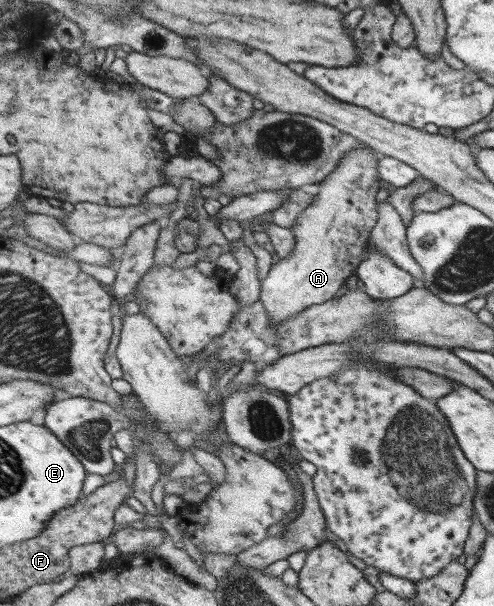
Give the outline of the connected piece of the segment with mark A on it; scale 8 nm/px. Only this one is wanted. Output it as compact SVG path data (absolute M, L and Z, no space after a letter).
M368 146L352 149L343 156L343 160L319 186L319 193L314 202L295 220L293 233L296 248L293 254L284 260L272 264L268 274L262 282L261 302L267 308L273 323L288 320L299 315L314 305L322 304L334 298L336 292L342 288L346 278L354 275L360 263L369 251L369 243L379 221L378 193L384 184L379 171L379 154Z

